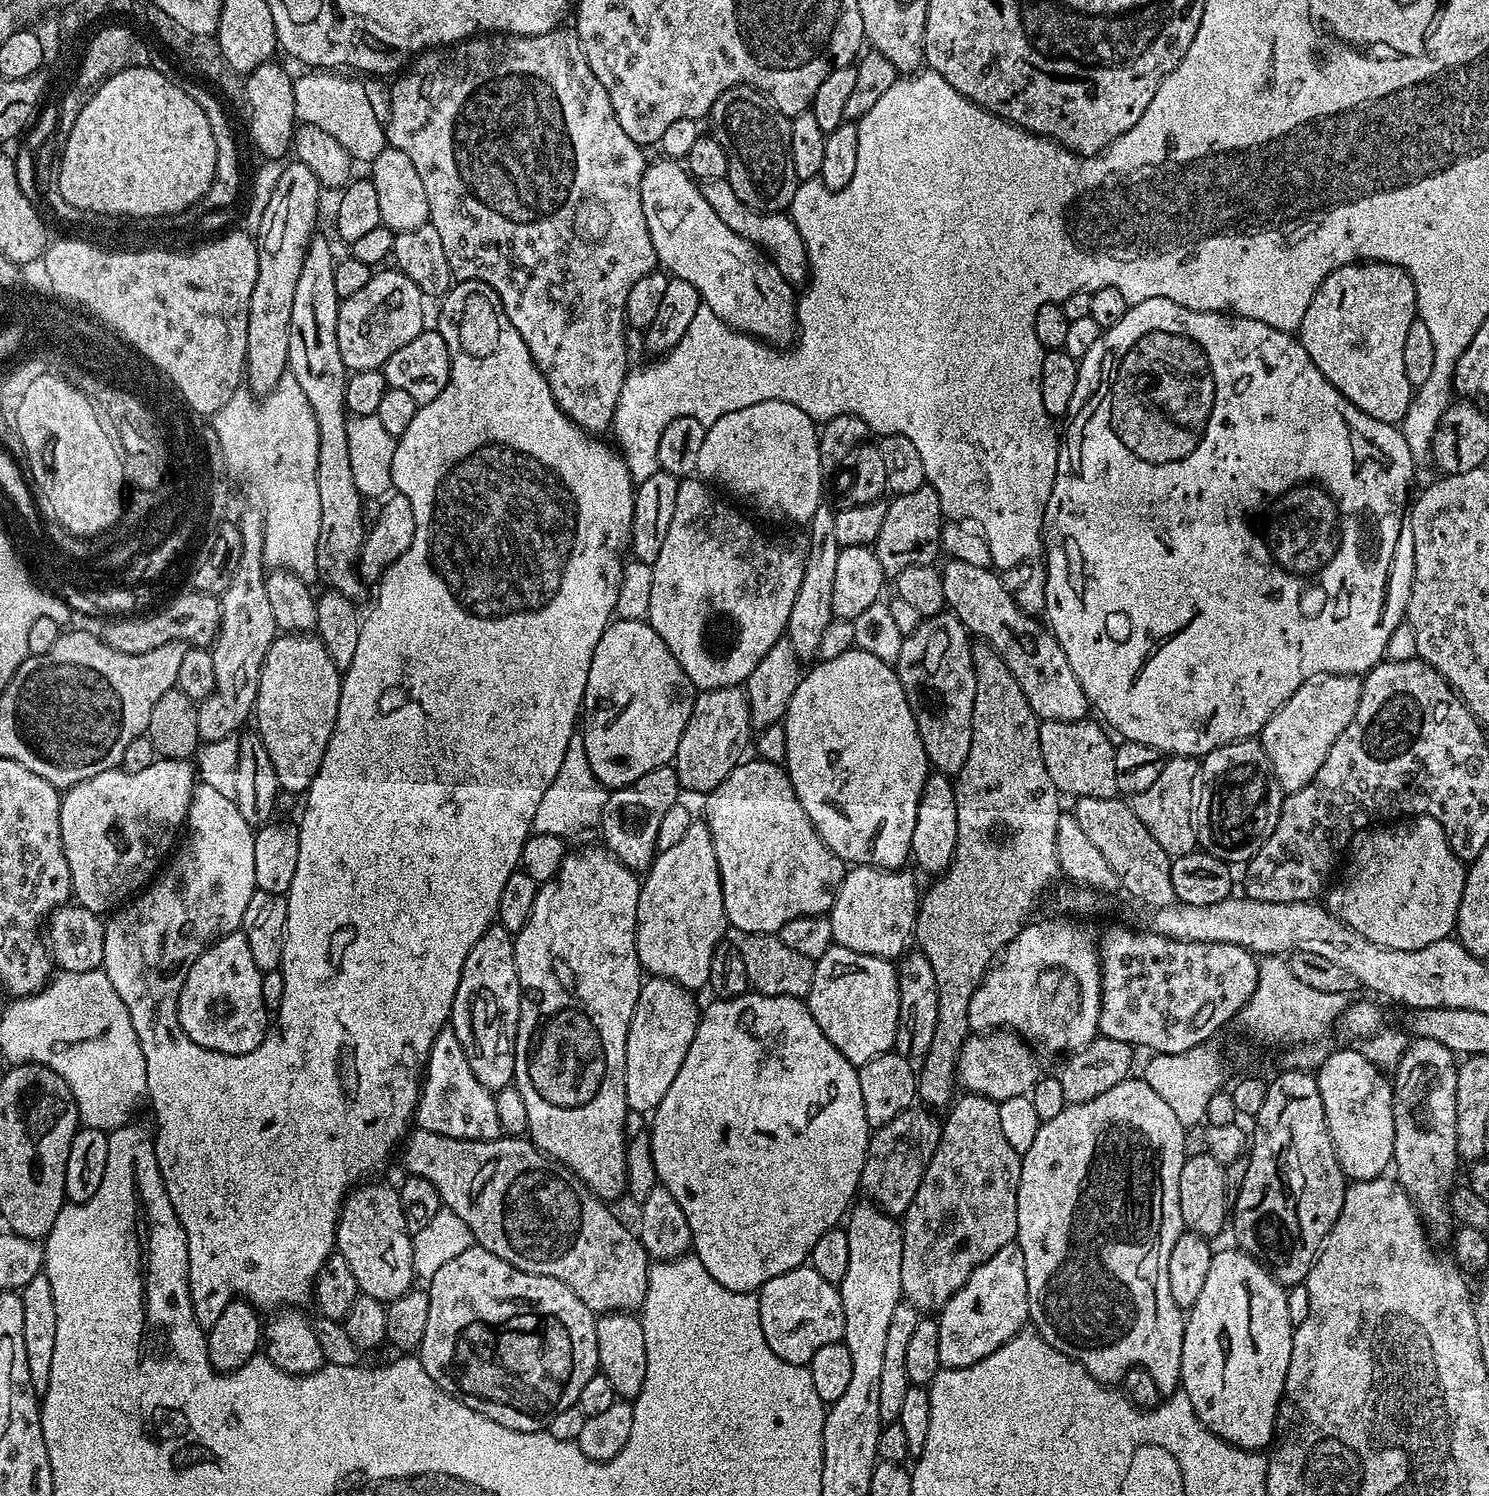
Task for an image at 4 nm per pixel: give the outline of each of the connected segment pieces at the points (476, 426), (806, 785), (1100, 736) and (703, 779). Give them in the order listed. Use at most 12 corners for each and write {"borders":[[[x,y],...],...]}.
{"borders":[[[481,280],[397,439],[263,1042],[104,926],[205,1330],[304,1306],[577,735],[636,490]],[[813,663],[784,764],[845,865],[909,863],[930,775],[893,665]],[[1093,720],[1039,721],[1065,797],[1113,798],[1116,744]],[[743,687],[703,689],[674,767],[685,793],[716,789],[753,732]]]}

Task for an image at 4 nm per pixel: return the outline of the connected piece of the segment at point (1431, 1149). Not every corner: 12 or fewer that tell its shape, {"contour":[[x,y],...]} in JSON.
{"contour":[[1416,1038],[1390,1076],[1394,1176],[1454,1231],[1457,1057]]}

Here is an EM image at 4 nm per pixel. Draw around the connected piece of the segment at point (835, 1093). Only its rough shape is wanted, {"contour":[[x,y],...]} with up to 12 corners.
{"contour":[[803,999],[703,1009],[648,1132],[726,1290],[858,1196],[857,1065]]}

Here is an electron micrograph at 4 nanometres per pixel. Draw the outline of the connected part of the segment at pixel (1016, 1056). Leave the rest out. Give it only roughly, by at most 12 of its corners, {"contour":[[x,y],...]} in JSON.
{"contour":[[1014,1032],[969,1035],[957,1083],[997,1102],[1027,1095],[1042,1072]]}

